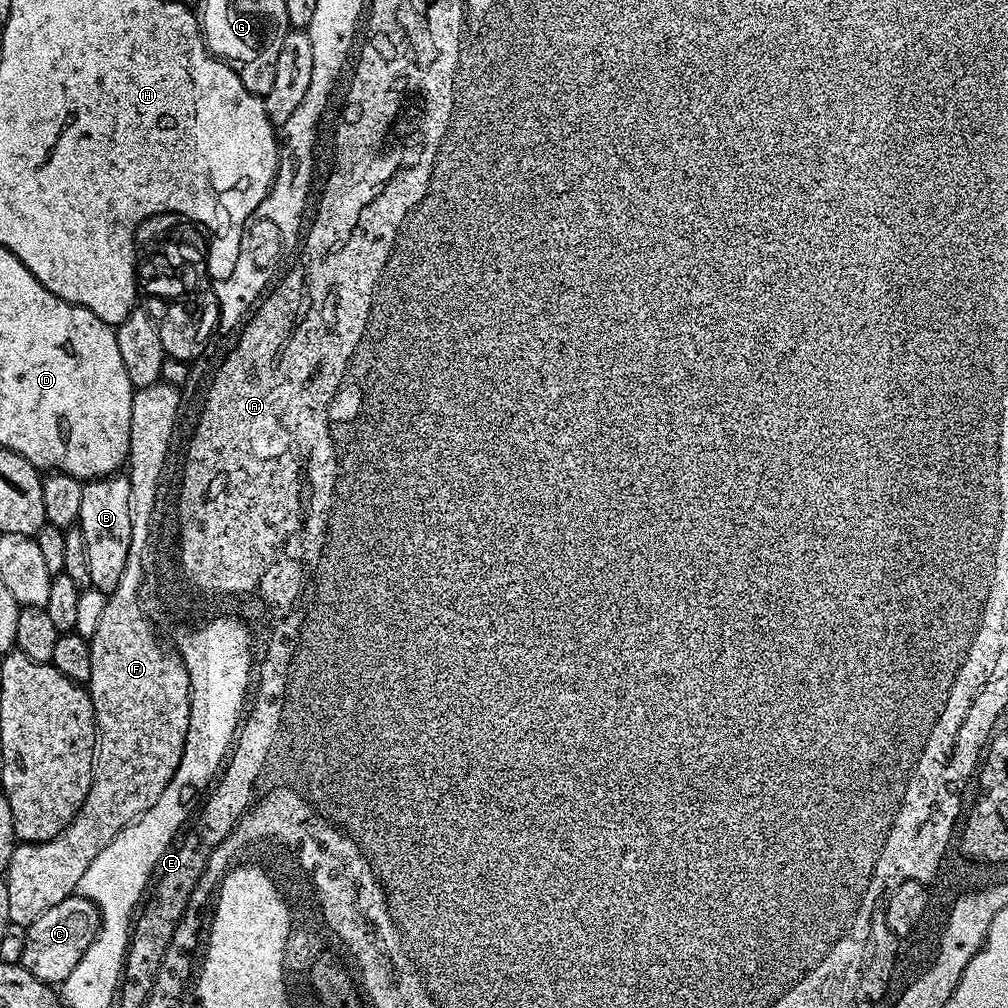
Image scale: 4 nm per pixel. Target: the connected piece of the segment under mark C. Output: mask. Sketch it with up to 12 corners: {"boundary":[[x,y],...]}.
{"boundary":[[67,896],[27,925],[19,964],[53,986],[97,939],[100,909]]}

